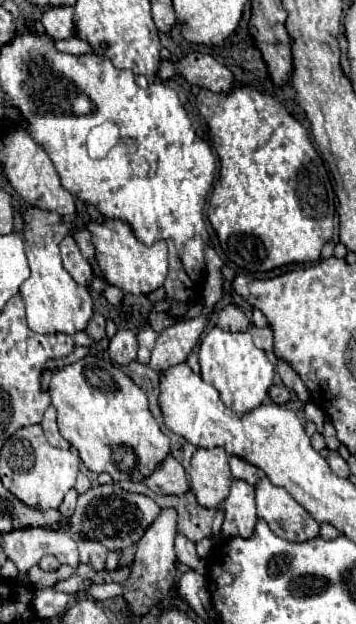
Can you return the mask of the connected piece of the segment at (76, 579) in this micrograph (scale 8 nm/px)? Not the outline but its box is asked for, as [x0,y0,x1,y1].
[54,575,84,595]

